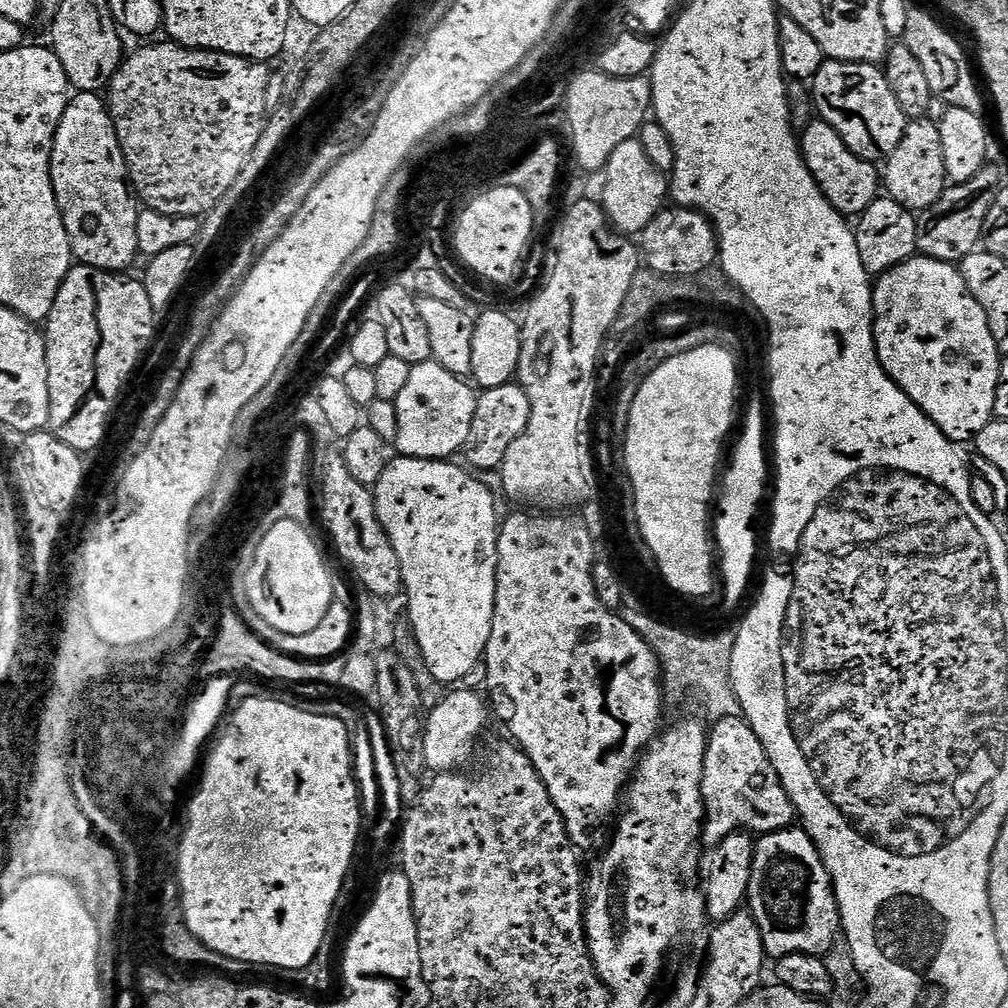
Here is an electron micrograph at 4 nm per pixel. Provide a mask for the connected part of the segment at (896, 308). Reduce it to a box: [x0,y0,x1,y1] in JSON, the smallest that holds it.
[872,254,1002,441]

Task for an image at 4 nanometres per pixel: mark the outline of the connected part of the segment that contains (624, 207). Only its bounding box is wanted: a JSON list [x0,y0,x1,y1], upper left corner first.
[598,139,670,234]

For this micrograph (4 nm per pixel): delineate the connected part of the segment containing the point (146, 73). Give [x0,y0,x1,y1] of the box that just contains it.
[106,43,274,218]

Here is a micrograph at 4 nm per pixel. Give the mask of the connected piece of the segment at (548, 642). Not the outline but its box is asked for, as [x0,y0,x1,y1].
[482,510,664,850]

